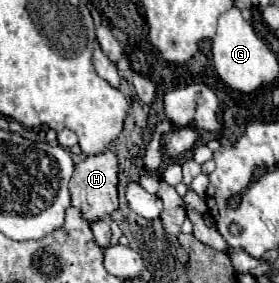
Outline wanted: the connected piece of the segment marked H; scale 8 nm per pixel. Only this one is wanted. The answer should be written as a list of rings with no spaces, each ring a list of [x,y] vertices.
[[[105,149],[103,153],[89,155],[75,165],[75,173],[69,183],[71,205],[79,207],[85,219],[97,221],[103,215],[111,215],[117,209],[117,157],[113,151]]]

